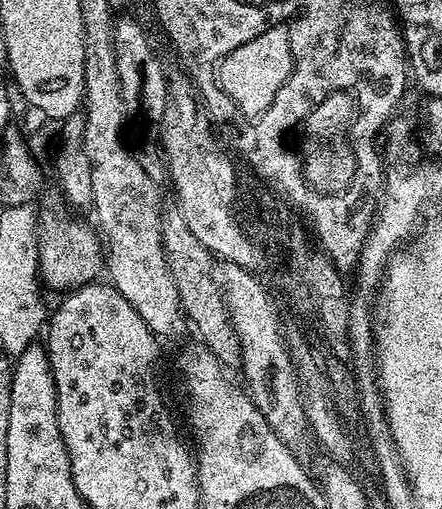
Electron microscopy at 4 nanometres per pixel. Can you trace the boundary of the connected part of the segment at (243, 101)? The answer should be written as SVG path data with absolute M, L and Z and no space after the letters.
M274 23L269 29L244 43L227 56L218 65L217 80L222 93L235 102L234 107L247 112L248 116L264 112L265 108L278 97L280 90L293 69L293 60L289 42L289 30L286 23Z

